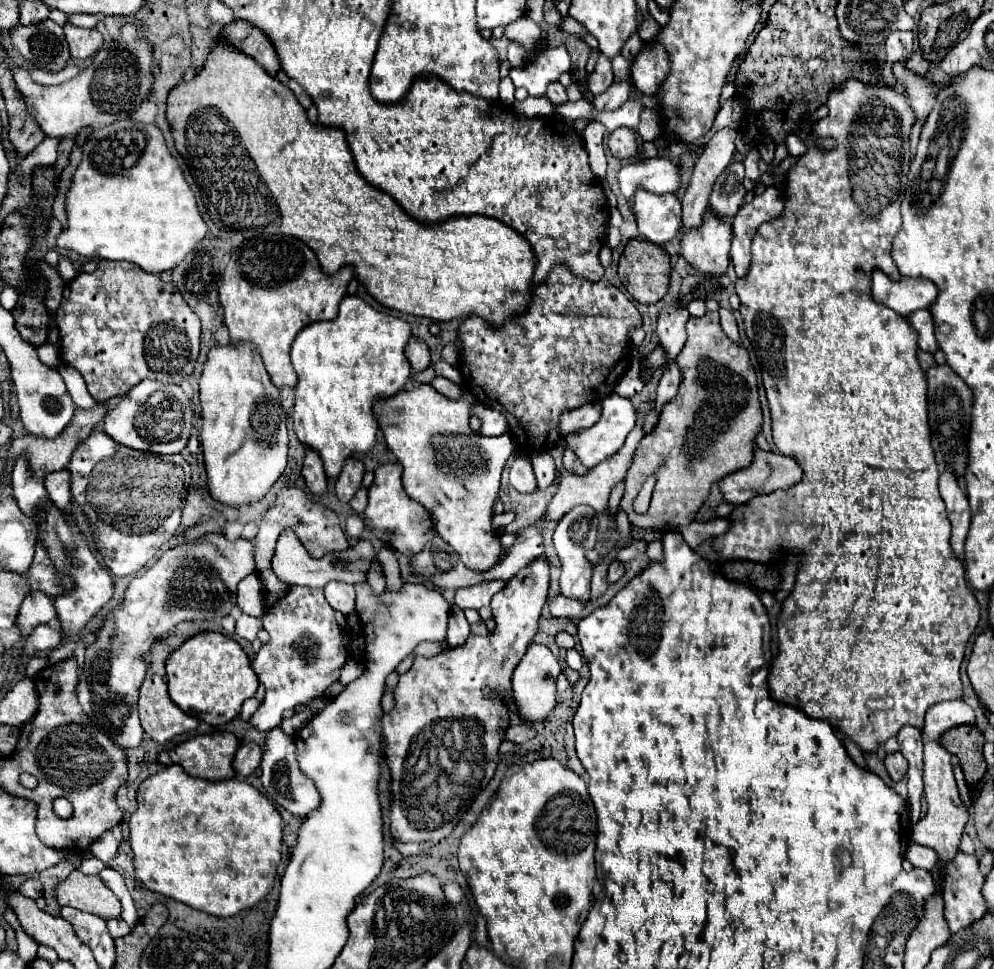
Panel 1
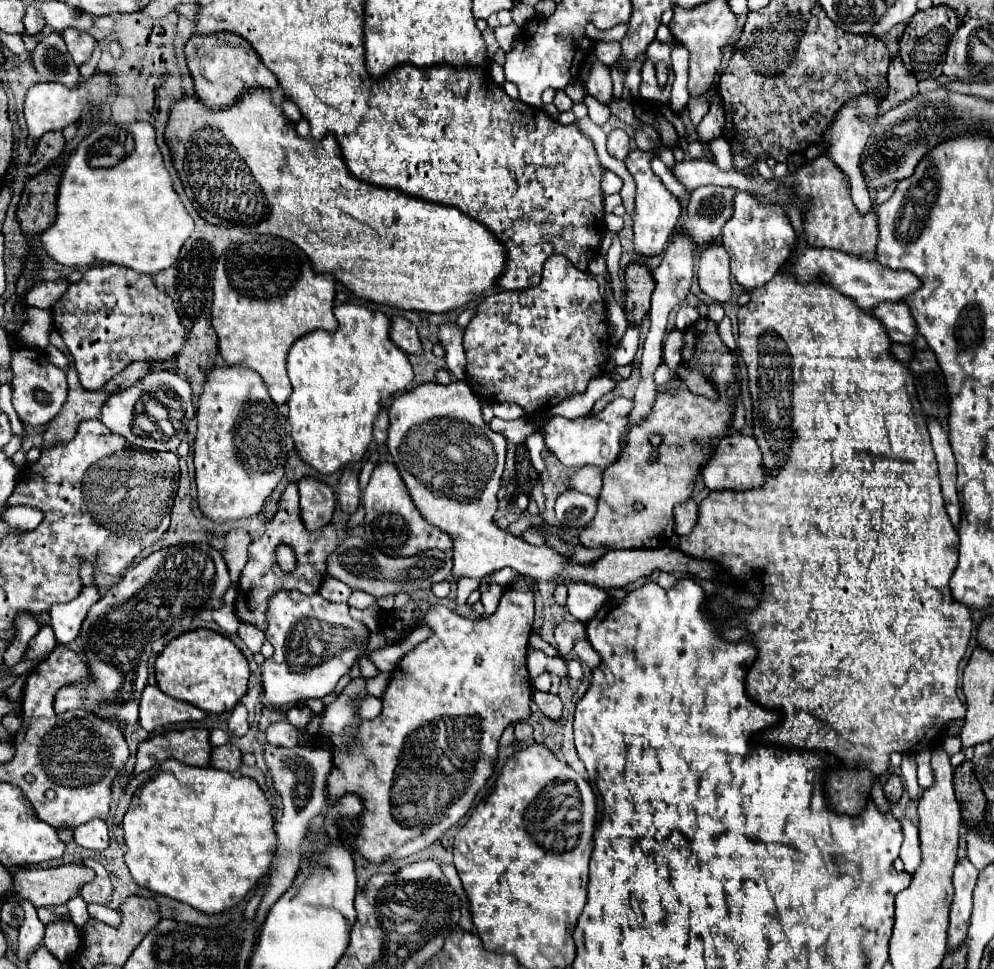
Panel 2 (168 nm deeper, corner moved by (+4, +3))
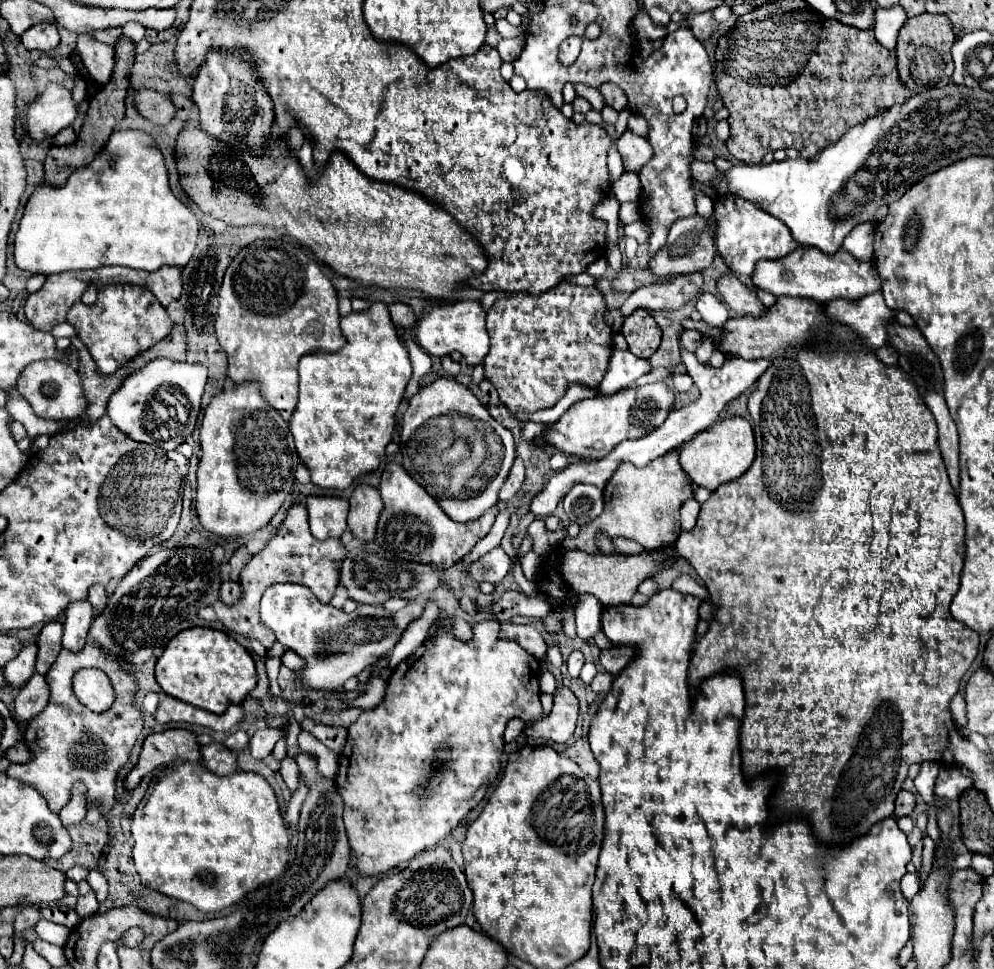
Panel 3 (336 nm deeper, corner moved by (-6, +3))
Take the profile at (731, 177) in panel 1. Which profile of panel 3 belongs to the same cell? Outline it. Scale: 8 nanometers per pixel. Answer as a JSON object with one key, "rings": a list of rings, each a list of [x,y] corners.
{"rings":[[[701,215],[675,221],[669,231],[667,245],[649,261],[649,269],[659,277],[675,277],[675,275],[695,273],[711,267],[715,257],[715,237],[717,237],[717,227],[713,225],[715,223],[711,219],[705,219]]]}

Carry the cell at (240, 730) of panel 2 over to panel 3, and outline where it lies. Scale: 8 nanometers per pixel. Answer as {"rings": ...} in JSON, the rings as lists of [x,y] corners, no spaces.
{"rings":[[[241,729],[225,739],[225,747],[229,747],[231,751],[241,751],[241,749],[247,747],[247,743],[249,743],[249,735]]]}

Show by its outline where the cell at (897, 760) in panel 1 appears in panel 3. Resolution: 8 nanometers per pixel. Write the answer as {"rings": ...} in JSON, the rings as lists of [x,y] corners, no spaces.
{"rings":[[[899,791],[897,799],[895,799],[895,815],[901,817],[901,815],[909,815],[915,807],[915,795],[909,793],[909,791]]]}

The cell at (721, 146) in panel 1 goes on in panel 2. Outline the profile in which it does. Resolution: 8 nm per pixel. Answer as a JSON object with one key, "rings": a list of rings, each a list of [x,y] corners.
{"rings":[[[677,235],[665,249],[665,257],[661,261],[661,265],[657,269],[653,269],[653,279],[655,279],[655,289],[653,289],[653,297],[651,297],[651,309],[649,309],[649,321],[651,321],[651,329],[649,329],[649,341],[643,349],[643,359],[641,359],[641,381],[635,393],[635,411],[631,413],[631,425],[639,423],[639,419],[643,419],[643,415],[647,415],[647,411],[651,411],[651,403],[655,401],[657,395],[657,385],[653,381],[653,373],[661,363],[661,347],[663,347],[663,339],[667,333],[667,317],[669,313],[687,297],[689,289],[691,289],[691,281],[693,281],[693,247],[691,241],[685,239],[683,235]]]}

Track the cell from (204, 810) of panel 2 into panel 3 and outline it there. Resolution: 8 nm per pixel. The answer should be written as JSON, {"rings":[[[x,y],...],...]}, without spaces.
{"rings":[[[177,763],[177,765],[173,765],[171,771],[173,773],[167,773],[165,777],[161,777],[155,783],[155,787],[153,787],[153,791],[149,795],[149,801],[145,803],[145,807],[143,807],[141,813],[135,813],[133,815],[133,823],[131,823],[131,833],[133,833],[133,839],[135,839],[133,861],[135,861],[137,873],[141,877],[141,883],[145,887],[151,887],[151,889],[155,889],[155,891],[159,891],[163,895],[169,895],[169,897],[187,901],[187,903],[195,905],[199,911],[203,911],[203,913],[215,913],[215,911],[223,911],[229,905],[237,903],[247,893],[255,891],[261,883],[275,879],[285,869],[287,857],[289,857],[287,825],[283,823],[277,797],[275,797],[271,785],[265,781],[265,777],[261,777],[257,773],[235,773],[235,775],[229,775],[229,777],[219,777],[219,775],[211,773],[209,769],[205,769],[201,763]]]}

